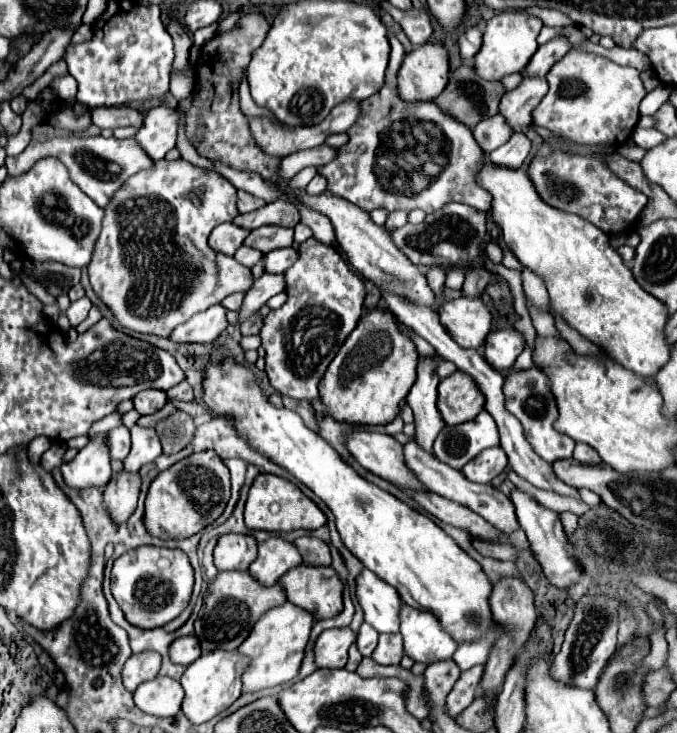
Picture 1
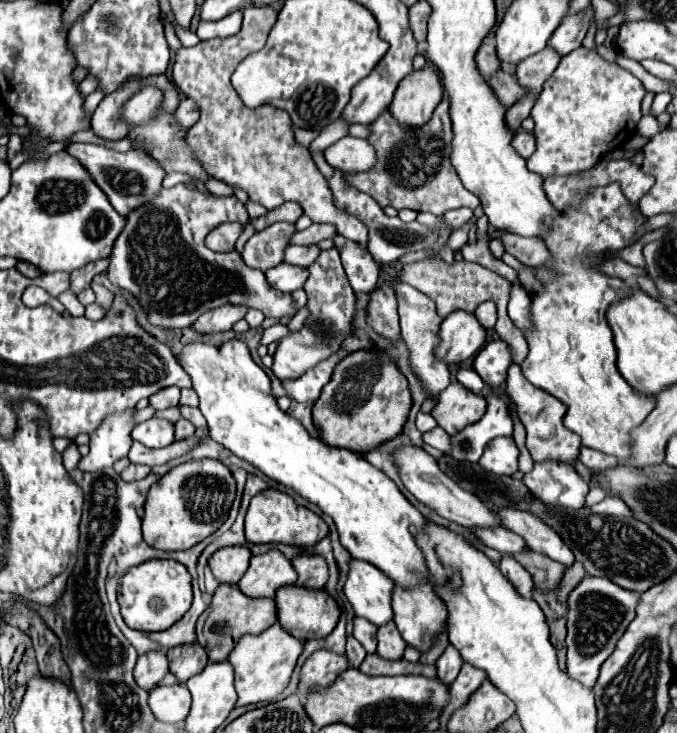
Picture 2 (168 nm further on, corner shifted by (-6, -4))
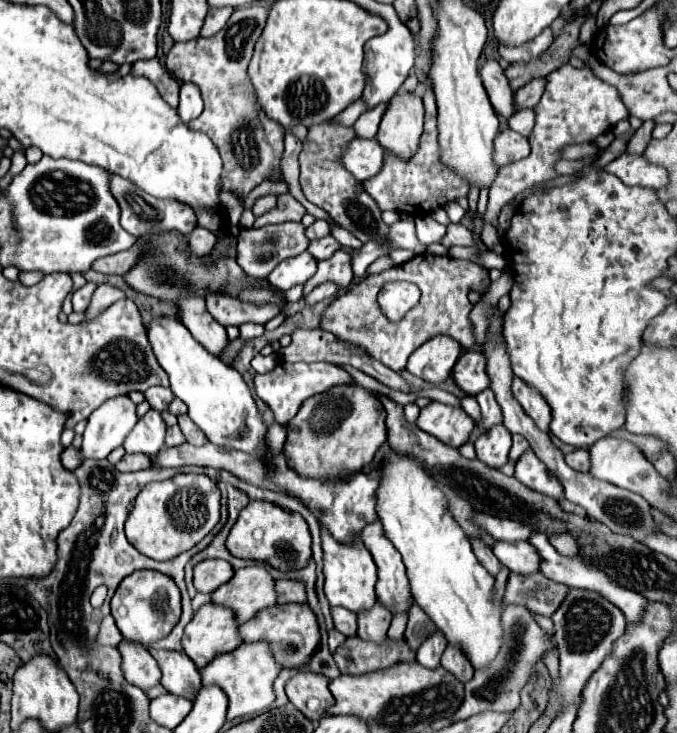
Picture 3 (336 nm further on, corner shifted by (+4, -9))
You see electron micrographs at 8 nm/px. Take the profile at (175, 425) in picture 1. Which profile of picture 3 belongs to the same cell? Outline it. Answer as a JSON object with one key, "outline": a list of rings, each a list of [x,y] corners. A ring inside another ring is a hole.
{"outline":[[[178,425],[168,427],[168,433],[166,433],[166,445],[168,445],[168,447],[182,445],[184,441],[186,441],[186,439],[184,439],[184,435],[182,435],[182,431],[180,431],[180,427],[178,427]]]}

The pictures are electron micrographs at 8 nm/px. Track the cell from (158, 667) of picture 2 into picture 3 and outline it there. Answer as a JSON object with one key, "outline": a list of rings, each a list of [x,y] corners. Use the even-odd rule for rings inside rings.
{"outline":[[[120,643],[118,649],[122,653],[122,671],[130,685],[148,691],[150,687],[160,683],[158,663],[144,645]]]}

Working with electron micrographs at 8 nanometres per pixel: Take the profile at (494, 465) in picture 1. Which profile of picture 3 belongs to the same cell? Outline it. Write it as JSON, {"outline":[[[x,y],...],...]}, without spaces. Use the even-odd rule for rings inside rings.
{"outline":[[[498,425],[494,427],[494,431],[486,431],[486,435],[480,435],[474,443],[476,447],[476,457],[492,467],[492,469],[500,469],[502,465],[508,463],[508,451],[510,451],[510,431],[506,431],[506,427]]]}

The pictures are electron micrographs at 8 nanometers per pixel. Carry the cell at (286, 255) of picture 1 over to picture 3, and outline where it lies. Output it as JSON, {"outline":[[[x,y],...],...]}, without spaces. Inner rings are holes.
{"outline":[[[328,235],[326,239],[318,239],[318,241],[310,241],[310,245],[308,245],[308,253],[314,257],[314,259],[318,259],[318,261],[322,261],[322,259],[328,259],[336,249],[340,247],[340,243],[332,237],[332,235]]]}

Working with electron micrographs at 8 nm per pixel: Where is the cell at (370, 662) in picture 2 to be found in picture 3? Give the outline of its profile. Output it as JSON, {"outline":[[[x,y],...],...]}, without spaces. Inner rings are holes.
{"outline":[[[350,637],[338,647],[338,651],[334,653],[334,659],[338,663],[340,673],[366,675],[366,673],[394,667],[396,663],[404,663],[404,661],[414,663],[416,653],[406,645],[406,641],[392,643],[388,639],[382,645],[374,645],[358,637]]]}

